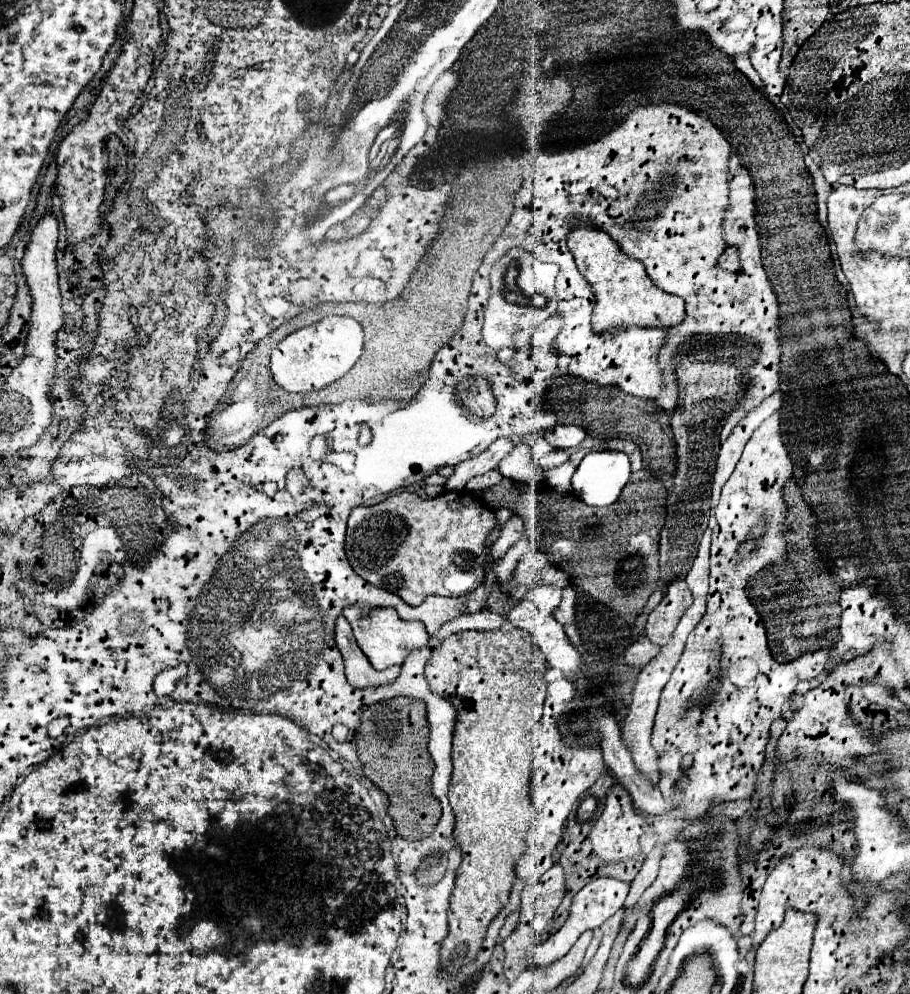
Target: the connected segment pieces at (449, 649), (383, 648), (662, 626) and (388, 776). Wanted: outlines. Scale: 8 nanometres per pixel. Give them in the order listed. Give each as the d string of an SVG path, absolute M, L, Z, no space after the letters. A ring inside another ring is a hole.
M521 630L453 634L443 640L425 666L431 692L445 696L457 710L449 802L455 814L453 842L463 860L455 872L449 932L439 952L439 972L449 978L477 958L487 926L509 902L511 886L517 880L515 864L525 854L527 828L535 816L529 782L533 740L541 736L545 668L541 650Z
M355 604L347 608L343 614L353 628L359 648L365 652L365 656L369 658L375 670L385 670L393 664L403 664L411 650L425 648L429 642L429 634L425 632L425 626L421 622L401 620L393 608L367 608L367 606Z
M683 580L673 582L667 588L667 594L661 600L661 604L647 618L645 634L649 636L649 640L653 644L657 644L657 646L667 644L671 632L675 630L679 618L683 616L685 608L691 604L691 600L693 600L691 592Z
M395 698L371 706L361 716L361 728L357 732L357 752L365 776L389 796L389 816L395 822L397 834L405 840L429 836L441 818L441 804L431 796L433 760L427 752L427 728L423 702Z

